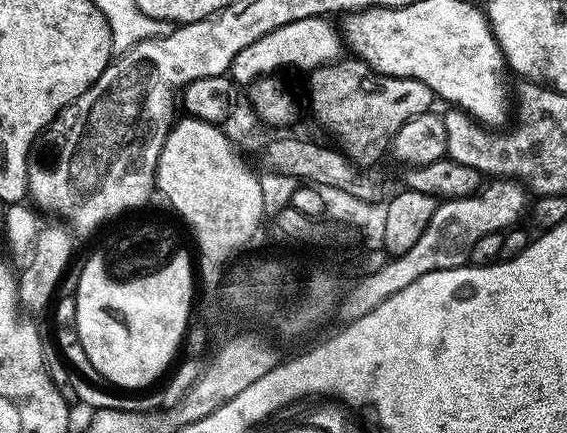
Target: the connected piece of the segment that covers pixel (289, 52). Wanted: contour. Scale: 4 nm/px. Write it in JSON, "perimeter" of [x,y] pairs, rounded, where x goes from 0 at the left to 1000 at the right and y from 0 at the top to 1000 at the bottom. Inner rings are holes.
{"perimeter":[[[573,37],[536,42],[520,46],[513,55],[499,55],[499,65],[485,65],[485,74],[474,74],[471,83],[460,83],[450,92],[450,102],[439,102],[414,129],[400,164],[420,201],[436,203],[444,189],[455,189],[462,180],[494,173],[494,162],[561,162],[566,152],[577,152],[596,141],[605,109],[605,88],[586,60],[582,44]]]}

